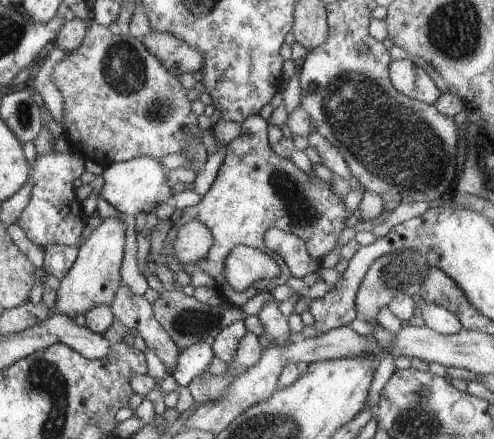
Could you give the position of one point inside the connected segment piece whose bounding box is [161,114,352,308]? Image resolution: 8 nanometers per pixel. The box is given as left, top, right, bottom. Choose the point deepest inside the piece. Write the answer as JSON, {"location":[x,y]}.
{"location":[255,189]}

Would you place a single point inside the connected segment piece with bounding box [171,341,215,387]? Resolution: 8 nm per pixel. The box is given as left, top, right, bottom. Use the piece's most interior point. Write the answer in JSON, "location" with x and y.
{"location":[193,361]}

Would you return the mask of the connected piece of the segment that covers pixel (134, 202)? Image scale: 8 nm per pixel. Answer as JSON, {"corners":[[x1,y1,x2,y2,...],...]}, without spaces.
{"corners":[[136,157,121,163,106,163,102,173,105,184,99,192,99,196,116,210,124,212,125,216,135,217,144,211,149,214,160,204,173,202,175,189,168,186,166,178,168,170,164,170,159,161,159,158,154,157]]}

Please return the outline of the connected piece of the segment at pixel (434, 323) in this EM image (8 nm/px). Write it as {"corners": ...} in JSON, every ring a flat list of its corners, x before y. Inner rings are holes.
{"corners":[[418,300,417,314,422,316,426,327,443,335,455,335,463,329,458,316,434,303]]}

